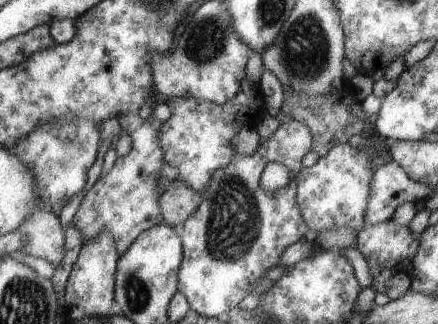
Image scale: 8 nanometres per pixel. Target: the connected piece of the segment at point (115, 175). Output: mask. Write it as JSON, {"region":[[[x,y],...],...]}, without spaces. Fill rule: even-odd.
{"region":[[[121,115],[118,118],[122,132],[132,137],[132,150],[126,156],[117,157],[112,170],[101,174],[82,200],[73,221],[84,234],[83,244],[110,231],[121,256],[145,230],[164,222],[160,191],[157,189],[157,182],[161,180],[161,166],[164,164],[164,150],[160,140],[160,125],[152,118],[141,119],[138,115]]]}

